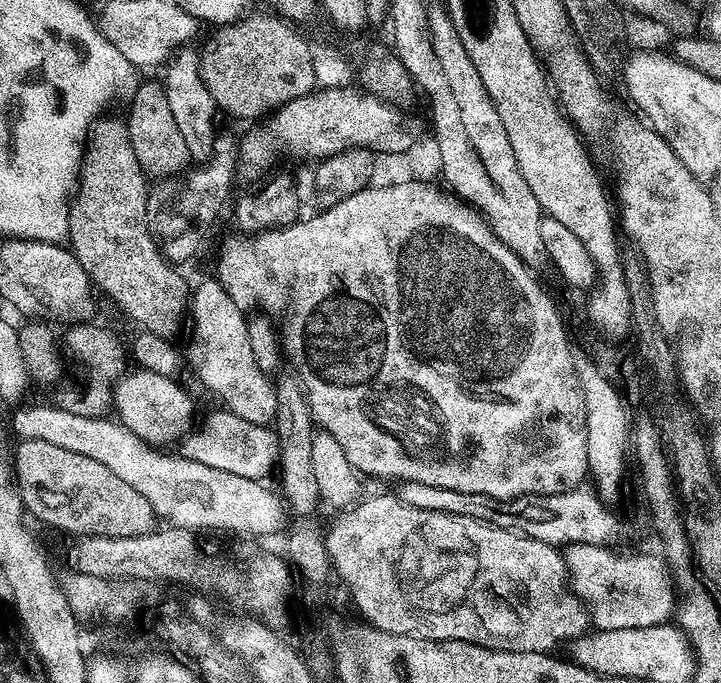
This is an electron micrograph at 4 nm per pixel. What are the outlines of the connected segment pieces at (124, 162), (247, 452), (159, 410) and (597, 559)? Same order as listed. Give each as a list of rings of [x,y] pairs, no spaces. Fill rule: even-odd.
[[[104,116],[97,120],[89,129],[88,139],[84,150],[84,157],[80,163],[80,175],[77,177],[77,187],[75,194],[71,197],[67,216],[67,230],[68,239],[67,243],[69,249],[78,258],[79,265],[82,266],[86,272],[89,280],[100,291],[100,289],[134,322],[140,324],[143,331],[148,331],[158,337],[173,339],[178,327],[184,320],[186,320],[188,309],[190,306],[190,284],[185,278],[177,271],[178,268],[174,267],[159,250],[155,239],[153,238],[152,231],[148,227],[148,220],[146,218],[146,204],[149,194],[149,185],[147,177],[138,166],[137,158],[134,156],[133,146],[130,144],[129,132],[127,125],[120,119],[114,120],[111,116]]]
[[[227,410],[212,412],[204,421],[193,427],[179,441],[179,455],[204,466],[214,466],[214,470],[226,470],[226,474],[238,474],[238,478],[250,478],[261,482],[267,481],[271,472],[275,473],[280,458],[279,442],[271,427],[246,422],[238,414]]]
[[[133,370],[120,377],[116,381],[114,389],[114,412],[119,423],[127,426],[138,438],[153,446],[168,446],[168,443],[179,441],[193,427],[192,400],[188,392],[173,377],[163,377],[162,374],[154,374],[143,370]]]
[[[569,544],[563,549],[564,571],[570,581],[571,591],[585,609],[596,612],[597,629],[624,630],[627,627],[654,626],[652,620],[657,620],[659,625],[667,625],[668,615],[674,612],[674,596],[668,590],[668,578],[664,570],[664,564],[659,555],[654,554],[650,560],[637,560],[634,554],[618,554],[612,560],[616,552],[611,556],[604,556],[607,547],[598,544]]]

